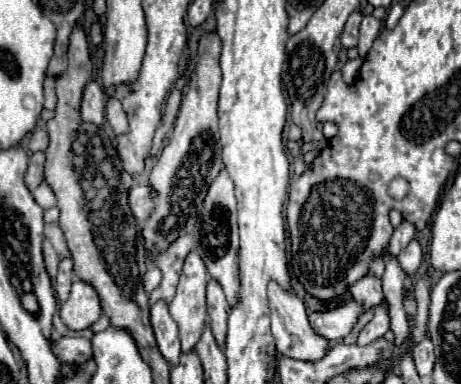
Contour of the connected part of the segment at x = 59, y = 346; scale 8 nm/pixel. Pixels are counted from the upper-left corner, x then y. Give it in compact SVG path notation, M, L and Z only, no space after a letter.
M58 337L54 341L54 353L68 365L80 365L92 359L92 343L84 337Z

